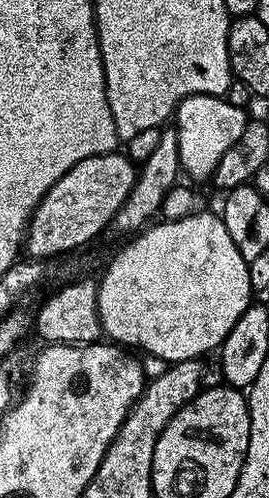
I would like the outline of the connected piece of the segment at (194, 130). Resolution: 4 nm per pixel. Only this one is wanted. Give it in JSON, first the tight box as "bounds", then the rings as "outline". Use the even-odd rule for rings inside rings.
{"bounds":[172,93,248,178],"outline":[[[197,93],[182,100],[172,118],[178,131],[180,143],[180,159],[182,160],[182,173],[190,177],[213,178],[216,163],[220,163],[220,155],[244,135],[244,127],[248,123],[246,109],[232,107],[225,97],[213,97]]]}

